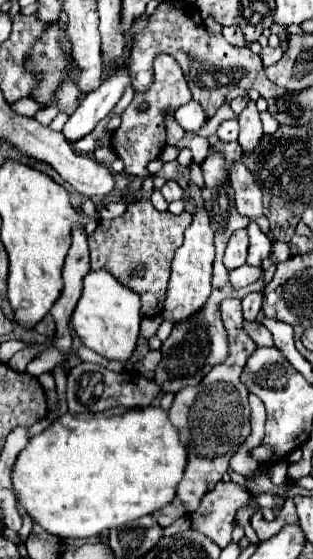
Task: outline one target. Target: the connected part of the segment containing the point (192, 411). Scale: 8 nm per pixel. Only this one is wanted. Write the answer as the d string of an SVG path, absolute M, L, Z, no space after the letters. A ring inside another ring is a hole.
M228 297L220 303L220 313L224 327L228 329L230 355L224 363L212 367L212 371L196 387L184 387L174 395L174 403L168 411L168 419L178 429L180 439L188 451L188 465L182 481L176 487L176 497L186 507L186 513L194 513L202 497L216 487L222 475L228 471L232 455L242 445L242 439L250 435L250 407L248 407L248 389L240 381L242 367L246 359L254 353L256 345L244 335L242 329L242 311L240 299Z

